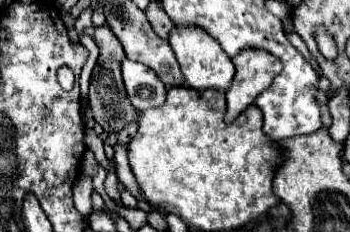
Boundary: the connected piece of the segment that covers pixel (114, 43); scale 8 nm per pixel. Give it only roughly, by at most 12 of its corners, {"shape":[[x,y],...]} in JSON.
{"shape":[[108,25],[96,27],[100,47],[90,97],[96,123],[126,145],[138,113],[126,97],[124,49]]}

